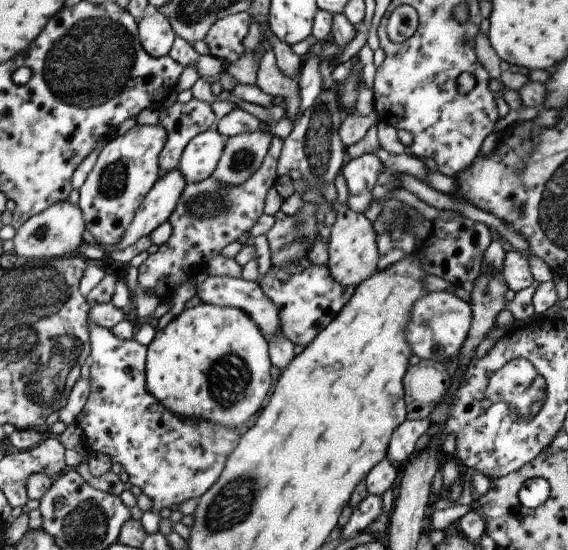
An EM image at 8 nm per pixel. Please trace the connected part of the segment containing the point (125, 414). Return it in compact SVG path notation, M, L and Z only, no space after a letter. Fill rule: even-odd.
M90 322L90 396L84 409L80 411L76 423L83 431L88 447L96 454L104 453L119 463L130 477L132 486L138 486L142 494L152 501L152 507L144 511L141 525L146 534L159 532L162 508L170 508L194 497L201 497L220 477L228 455L234 451L240 435L232 431L234 427L218 427L206 419L180 418L166 407L146 388L145 360L147 347L136 339L122 340L112 334L110 329Z

